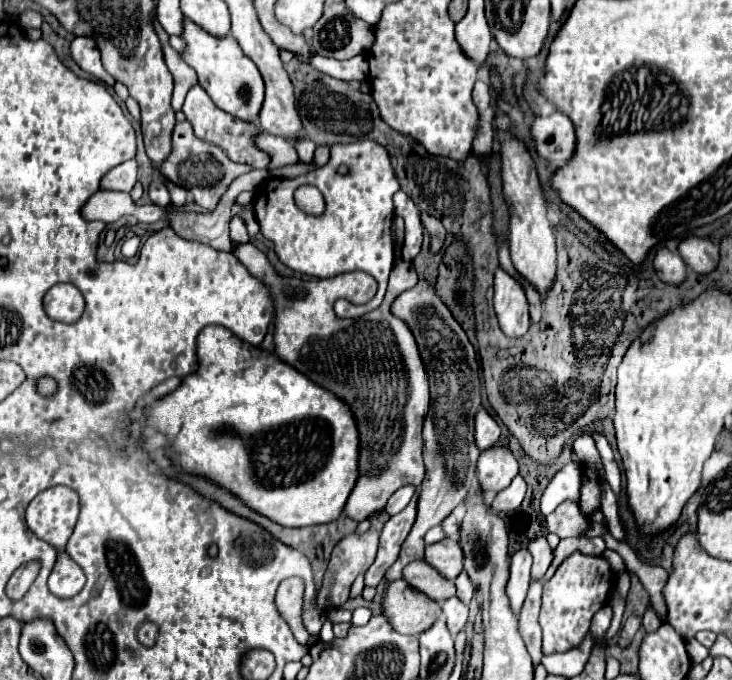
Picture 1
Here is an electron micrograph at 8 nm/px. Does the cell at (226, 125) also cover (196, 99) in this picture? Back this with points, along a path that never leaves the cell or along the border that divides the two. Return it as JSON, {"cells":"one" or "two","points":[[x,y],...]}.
{"cells":"one","points":[[223,122]]}

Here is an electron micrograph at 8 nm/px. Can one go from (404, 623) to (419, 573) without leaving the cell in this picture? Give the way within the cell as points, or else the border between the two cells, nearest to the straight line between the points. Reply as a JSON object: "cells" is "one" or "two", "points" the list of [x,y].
{"cells":"two","points":[[403,578],[408,582],[408,585],[418,589],[418,591],[427,595],[430,599],[441,604]]}

